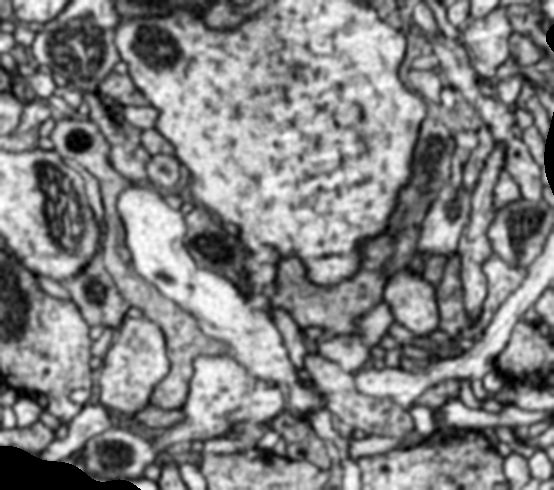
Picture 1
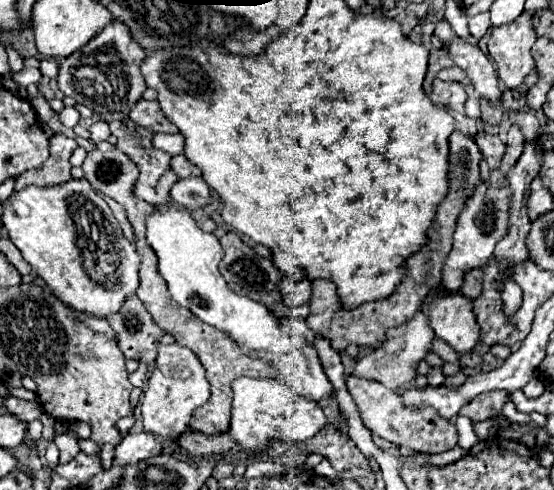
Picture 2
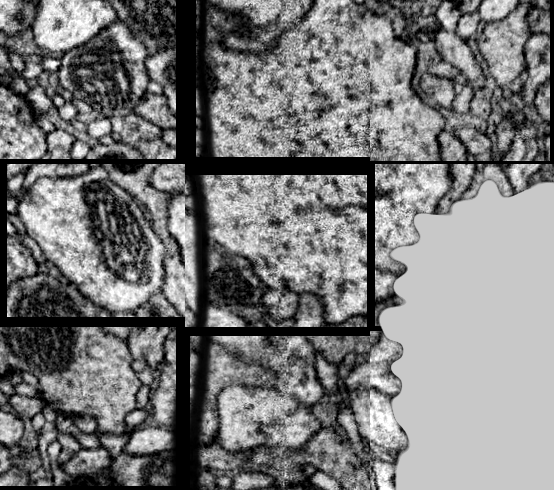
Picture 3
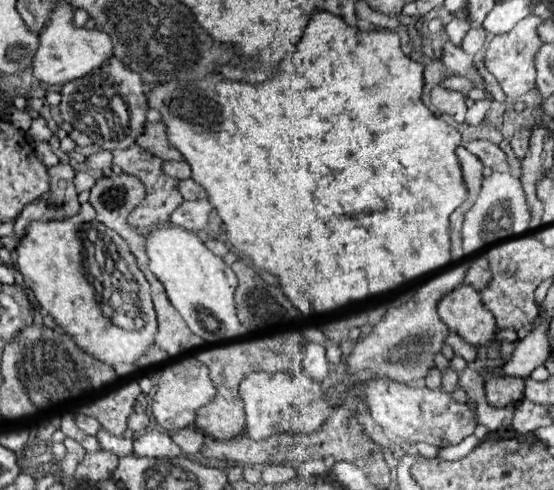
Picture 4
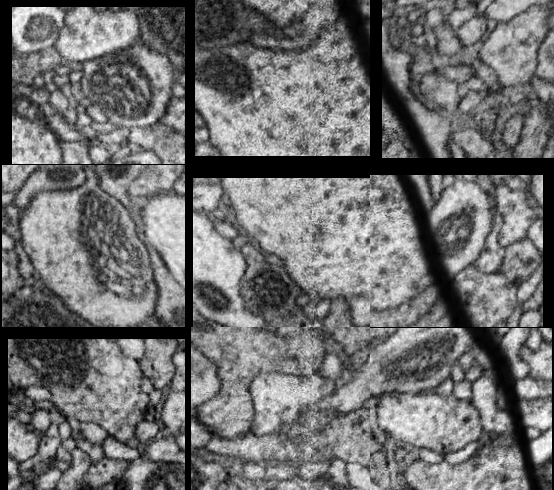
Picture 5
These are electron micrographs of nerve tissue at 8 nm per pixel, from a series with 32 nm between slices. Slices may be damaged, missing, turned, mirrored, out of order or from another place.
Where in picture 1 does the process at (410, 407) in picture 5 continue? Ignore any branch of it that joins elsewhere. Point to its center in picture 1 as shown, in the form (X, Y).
(376, 417)

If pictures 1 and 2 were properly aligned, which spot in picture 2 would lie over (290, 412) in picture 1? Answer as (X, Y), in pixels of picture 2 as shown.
(332, 431)

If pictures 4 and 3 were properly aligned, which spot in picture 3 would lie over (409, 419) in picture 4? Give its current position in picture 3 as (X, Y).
(393, 432)

